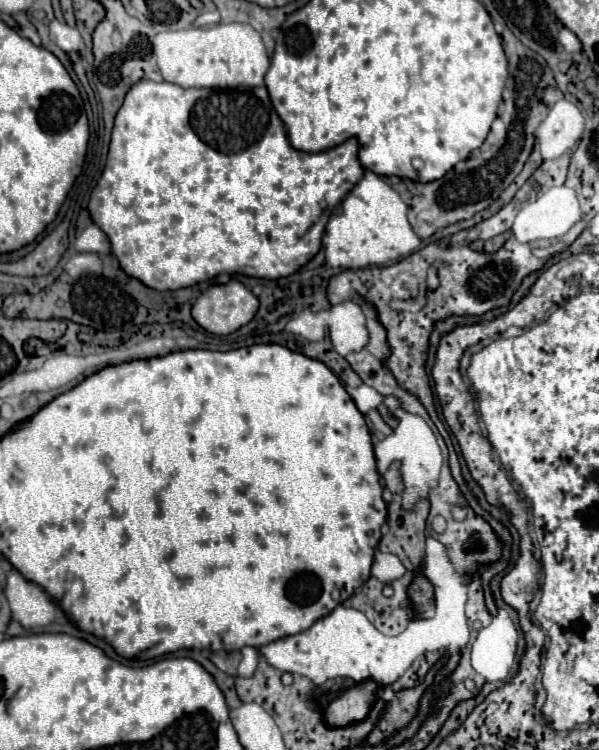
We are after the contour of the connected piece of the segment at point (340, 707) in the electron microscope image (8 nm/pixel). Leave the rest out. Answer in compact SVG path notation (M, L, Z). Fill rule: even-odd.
M362 682L356 684L344 694L336 696L334 700L328 702L324 708L324 720L328 726L346 726L352 722L360 722L366 718L370 706L374 704L378 684L374 682Z

